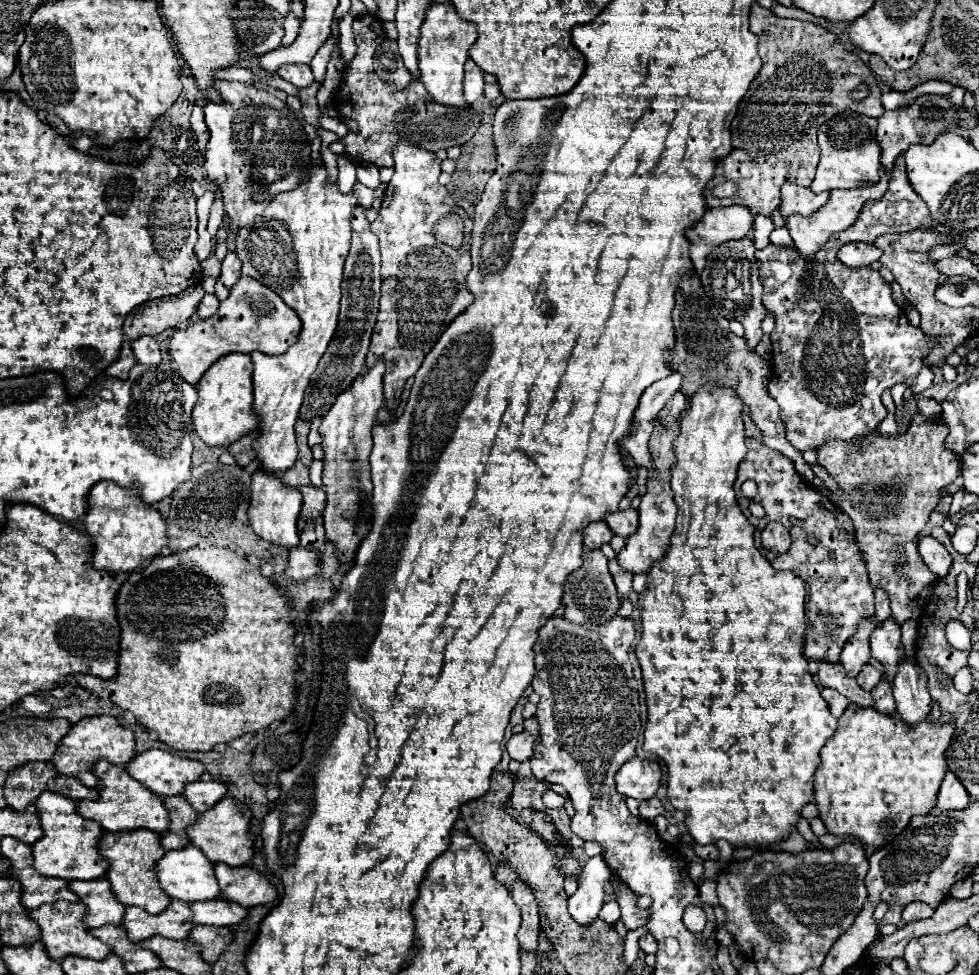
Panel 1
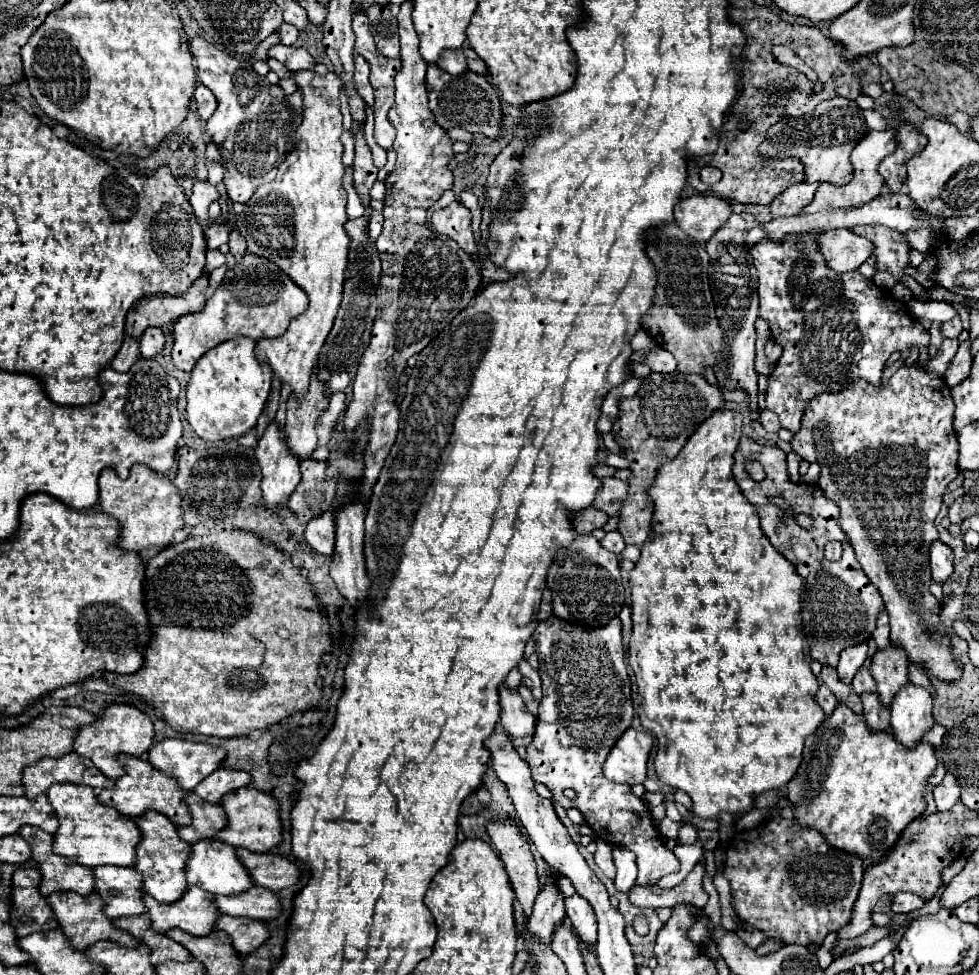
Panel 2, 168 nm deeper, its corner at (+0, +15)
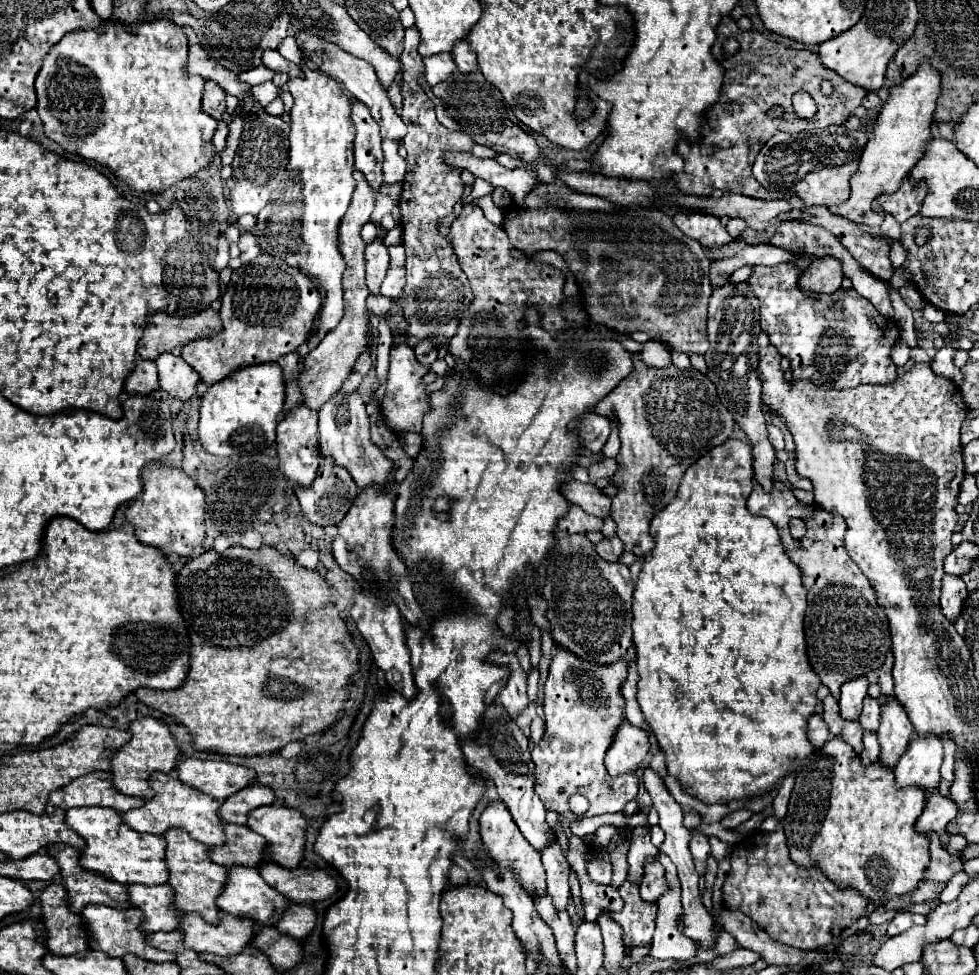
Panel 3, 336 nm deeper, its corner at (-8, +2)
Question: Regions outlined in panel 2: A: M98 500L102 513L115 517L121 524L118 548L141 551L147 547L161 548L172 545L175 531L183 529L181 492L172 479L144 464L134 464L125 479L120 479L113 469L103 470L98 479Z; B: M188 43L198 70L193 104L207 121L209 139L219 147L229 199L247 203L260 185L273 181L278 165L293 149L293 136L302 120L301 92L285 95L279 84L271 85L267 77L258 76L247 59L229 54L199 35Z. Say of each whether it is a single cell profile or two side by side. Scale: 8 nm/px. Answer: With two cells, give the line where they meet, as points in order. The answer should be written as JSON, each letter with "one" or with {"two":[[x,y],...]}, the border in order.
{"A":"one","B":{"two":[[198,84],[204,84],[217,102],[216,109],[206,120]]}}

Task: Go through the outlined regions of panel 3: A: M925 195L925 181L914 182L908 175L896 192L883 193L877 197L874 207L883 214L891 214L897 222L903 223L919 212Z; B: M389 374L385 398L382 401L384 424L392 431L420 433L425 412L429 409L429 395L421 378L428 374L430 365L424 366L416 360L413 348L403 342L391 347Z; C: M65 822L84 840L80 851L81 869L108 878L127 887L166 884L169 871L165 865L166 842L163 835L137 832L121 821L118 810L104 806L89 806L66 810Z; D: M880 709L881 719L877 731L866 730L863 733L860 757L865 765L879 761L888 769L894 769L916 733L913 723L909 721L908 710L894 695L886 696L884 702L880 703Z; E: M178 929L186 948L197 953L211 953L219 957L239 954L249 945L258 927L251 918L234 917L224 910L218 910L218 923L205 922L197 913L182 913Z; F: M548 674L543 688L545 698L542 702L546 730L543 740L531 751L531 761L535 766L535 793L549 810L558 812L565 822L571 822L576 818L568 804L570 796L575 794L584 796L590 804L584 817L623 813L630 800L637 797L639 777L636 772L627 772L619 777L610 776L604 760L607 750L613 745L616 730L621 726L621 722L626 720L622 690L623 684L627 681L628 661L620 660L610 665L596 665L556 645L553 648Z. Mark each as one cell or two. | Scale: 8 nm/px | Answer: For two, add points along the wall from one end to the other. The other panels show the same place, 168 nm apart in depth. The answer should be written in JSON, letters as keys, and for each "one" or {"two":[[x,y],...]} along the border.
{"A":"one","B":"one","C":"one","D":{"two":[[876,731],[877,741],[880,746],[878,760]]},"E":"one","F":"one"}

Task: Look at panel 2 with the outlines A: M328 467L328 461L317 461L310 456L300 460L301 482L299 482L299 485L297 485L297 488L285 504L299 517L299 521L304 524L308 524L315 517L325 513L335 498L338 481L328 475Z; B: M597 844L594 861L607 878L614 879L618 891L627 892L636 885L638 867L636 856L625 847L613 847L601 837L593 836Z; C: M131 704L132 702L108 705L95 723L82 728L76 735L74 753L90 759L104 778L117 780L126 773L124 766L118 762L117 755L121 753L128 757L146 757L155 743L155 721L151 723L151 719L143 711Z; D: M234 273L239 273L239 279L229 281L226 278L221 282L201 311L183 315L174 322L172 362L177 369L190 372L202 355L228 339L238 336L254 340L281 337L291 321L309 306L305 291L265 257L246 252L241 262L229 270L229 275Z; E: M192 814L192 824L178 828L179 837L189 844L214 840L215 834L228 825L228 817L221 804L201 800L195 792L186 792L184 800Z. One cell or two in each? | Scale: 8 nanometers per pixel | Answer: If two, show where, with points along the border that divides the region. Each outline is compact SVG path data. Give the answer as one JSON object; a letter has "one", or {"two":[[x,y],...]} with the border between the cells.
{"A":"one","B":{"two":[[613,847],[611,849],[613,868],[615,870],[613,878]]},"C":"one","D":"one","E":"one"}

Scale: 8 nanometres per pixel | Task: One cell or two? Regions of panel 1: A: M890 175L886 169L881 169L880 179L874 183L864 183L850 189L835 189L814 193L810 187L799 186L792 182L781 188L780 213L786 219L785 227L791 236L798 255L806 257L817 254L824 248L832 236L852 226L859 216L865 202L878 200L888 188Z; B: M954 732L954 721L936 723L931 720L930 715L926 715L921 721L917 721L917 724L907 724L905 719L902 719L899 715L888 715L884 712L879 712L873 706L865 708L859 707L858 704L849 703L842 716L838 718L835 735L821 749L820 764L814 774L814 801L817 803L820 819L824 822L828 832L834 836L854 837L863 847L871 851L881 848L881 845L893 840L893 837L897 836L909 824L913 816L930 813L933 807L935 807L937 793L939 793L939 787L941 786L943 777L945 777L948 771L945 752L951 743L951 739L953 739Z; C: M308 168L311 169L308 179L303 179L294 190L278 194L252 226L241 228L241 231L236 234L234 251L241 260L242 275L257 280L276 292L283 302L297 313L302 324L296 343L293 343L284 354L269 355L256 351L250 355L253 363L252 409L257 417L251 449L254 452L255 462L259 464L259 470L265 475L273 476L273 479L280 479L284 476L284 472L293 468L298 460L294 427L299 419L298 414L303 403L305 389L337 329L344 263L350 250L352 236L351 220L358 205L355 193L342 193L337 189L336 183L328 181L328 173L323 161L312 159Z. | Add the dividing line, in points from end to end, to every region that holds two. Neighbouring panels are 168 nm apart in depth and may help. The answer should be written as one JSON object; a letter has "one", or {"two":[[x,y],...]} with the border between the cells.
{"A":{"two":[[830,191],[828,199],[812,214],[792,213],[785,218]]},"B":"one","C":"one"}

